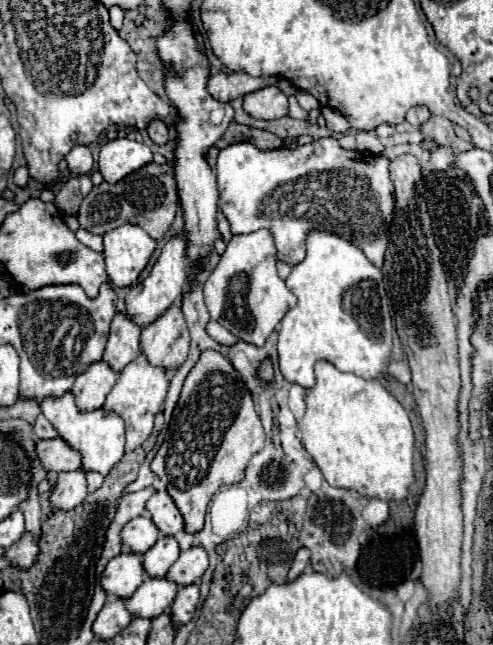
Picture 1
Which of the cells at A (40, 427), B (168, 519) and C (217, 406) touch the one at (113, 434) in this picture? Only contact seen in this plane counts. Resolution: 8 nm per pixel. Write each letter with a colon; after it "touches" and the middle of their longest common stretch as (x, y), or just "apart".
A: touches (50, 423)
B: apart
C: apart

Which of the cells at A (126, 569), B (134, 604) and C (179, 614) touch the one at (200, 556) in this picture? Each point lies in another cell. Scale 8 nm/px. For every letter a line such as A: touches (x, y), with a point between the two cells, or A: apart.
A: apart
B: touches (172, 581)
C: touches (188, 584)

